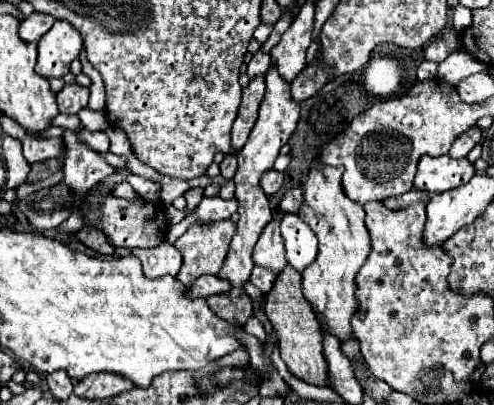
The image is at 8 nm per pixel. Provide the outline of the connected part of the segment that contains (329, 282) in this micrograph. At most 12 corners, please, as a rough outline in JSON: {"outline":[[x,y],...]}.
{"outline":[[342,167],[312,169],[298,217],[318,237],[302,291],[322,333],[354,337],[370,253]]}

